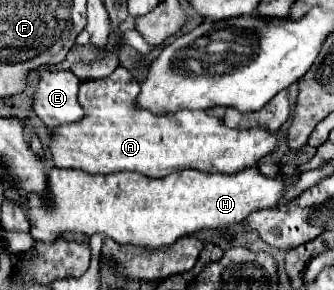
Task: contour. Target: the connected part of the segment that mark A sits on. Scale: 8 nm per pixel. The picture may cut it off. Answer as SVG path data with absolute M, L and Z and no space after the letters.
M118 66L110 76L100 80L90 80L80 84L78 102L84 108L84 118L72 124L58 126L50 140L48 150L54 160L56 168L80 168L84 172L96 174L112 174L112 172L140 172L150 178L164 178L178 170L200 170L206 174L236 174L246 168L252 168L262 156L272 152L276 148L276 134L270 134L262 128L250 128L250 130L228 130L222 126L220 118L214 118L206 112L198 110L182 110L178 114L172 114L170 118L158 118L150 114L148 110L136 110L134 108L136 98L136 78L124 68Z

